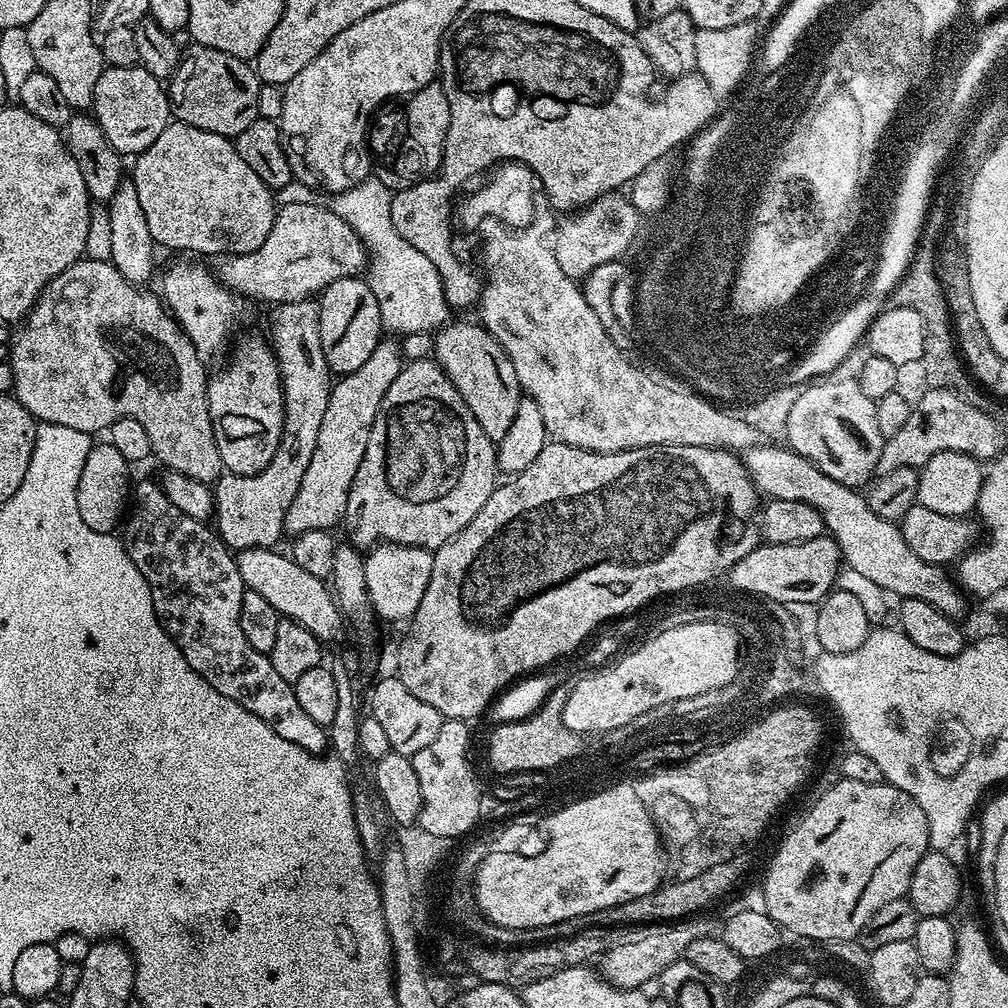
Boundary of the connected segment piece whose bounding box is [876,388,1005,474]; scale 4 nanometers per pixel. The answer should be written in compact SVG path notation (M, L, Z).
M929 388L923 394L921 400L913 405L909 421L902 426L901 430L898 430L898 433L885 439L882 454L879 455L878 466L876 467L877 473L889 473L890 470L900 468L919 469L924 467L934 454L940 452L970 453L979 460L990 460L999 456L1005 447L1004 434L1000 430L999 422L994 420L989 414L989 411L966 402L954 391L948 391L945 388Z

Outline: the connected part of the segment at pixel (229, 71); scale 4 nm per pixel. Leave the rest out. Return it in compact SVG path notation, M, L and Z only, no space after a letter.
M195 42L189 45L189 48L185 47L181 51L178 66L166 84L171 115L181 124L189 124L210 134L229 138L242 134L242 130L246 130L246 126L250 126L250 122L258 118L258 90L261 82L255 67L247 60L240 60L237 56L214 50L210 46L202 46Z

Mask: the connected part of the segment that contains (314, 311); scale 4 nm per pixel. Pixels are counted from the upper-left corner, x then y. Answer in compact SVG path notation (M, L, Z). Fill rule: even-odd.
M312 298L298 302L286 302L275 305L271 312L272 324L276 329L272 332L270 344L275 351L276 362L280 366L280 381L284 387L282 438L278 442L278 450L274 450L274 458L270 458L268 465L258 474L249 476L224 474L215 481L212 494L215 508L214 528L230 550L272 548L279 542L280 536L285 535L286 510L290 510L290 502L294 502L294 494L298 494L298 486L302 486L302 477L306 475L306 470L310 467L310 458L314 454L314 446L318 442L318 429L321 428L322 418L326 415L326 406L330 403L334 383L332 367L326 362L326 354L322 354L319 303Z

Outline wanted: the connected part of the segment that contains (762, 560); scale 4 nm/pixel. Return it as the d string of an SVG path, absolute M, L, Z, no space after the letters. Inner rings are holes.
M831 536L803 540L797 544L757 544L742 562L738 562L727 573L731 587L740 594L751 594L765 601L777 600L787 606L794 604L819 605L820 601L837 587L837 576L842 569L840 548Z

